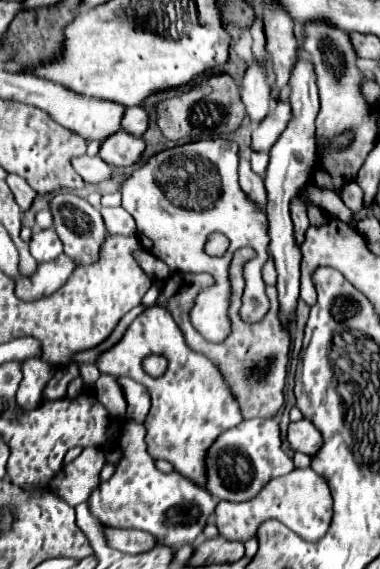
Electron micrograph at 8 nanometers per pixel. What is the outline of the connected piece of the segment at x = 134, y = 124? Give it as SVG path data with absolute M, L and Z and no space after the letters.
M128 107L124 111L124 115L122 115L120 127L124 131L140 137L146 131L146 127L148 127L148 115L146 115L146 111L142 107Z

